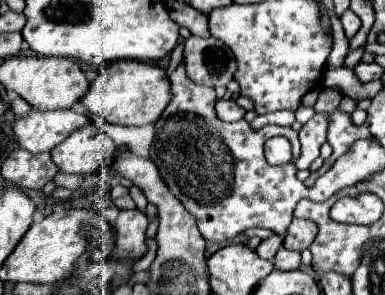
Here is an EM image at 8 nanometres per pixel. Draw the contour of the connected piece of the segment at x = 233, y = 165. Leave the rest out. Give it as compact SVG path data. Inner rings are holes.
M183 62L171 74L171 104L155 122L155 138L149 150L169 190L197 218L205 240L233 240L247 228L267 228L285 234L293 210L305 198L307 186L297 180L295 160L301 152L297 132L287 126L263 126L253 130L247 120L223 122L215 114L215 90L193 84L185 76ZM285 136L293 144L293 158L287 164L271 166L263 156L265 140Z

